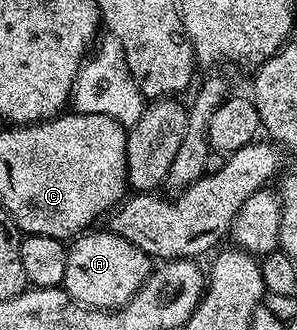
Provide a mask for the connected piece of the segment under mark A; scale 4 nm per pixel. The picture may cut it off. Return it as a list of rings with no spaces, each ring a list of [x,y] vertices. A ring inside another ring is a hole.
[[[87,231],[69,242],[61,288],[73,301],[89,309],[118,309],[140,291],[144,279],[150,274],[152,259],[140,251],[136,243],[128,243],[128,239],[120,235],[109,231],[94,232]]]

